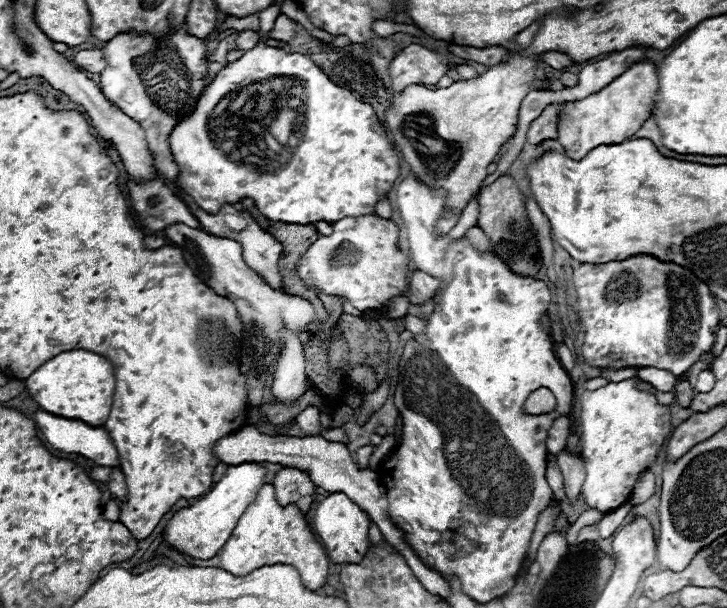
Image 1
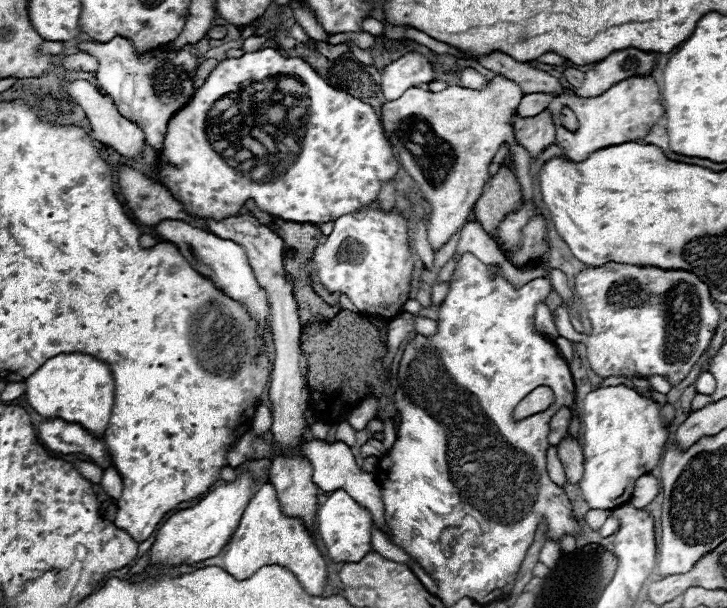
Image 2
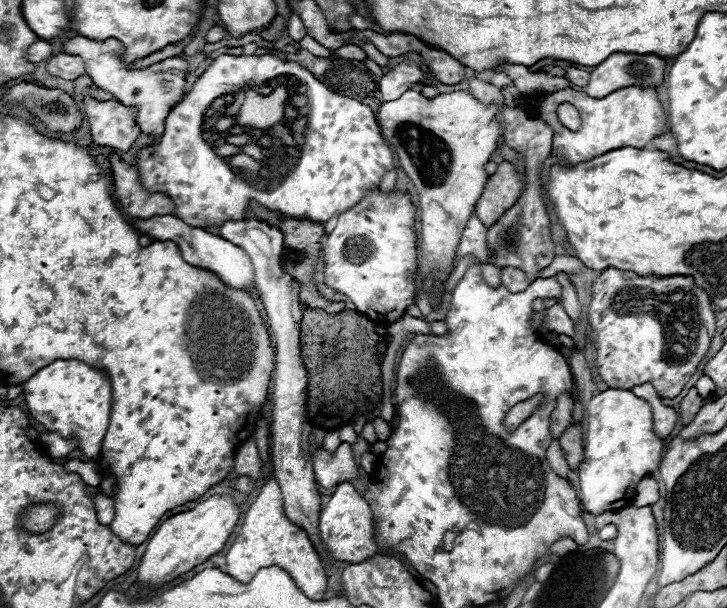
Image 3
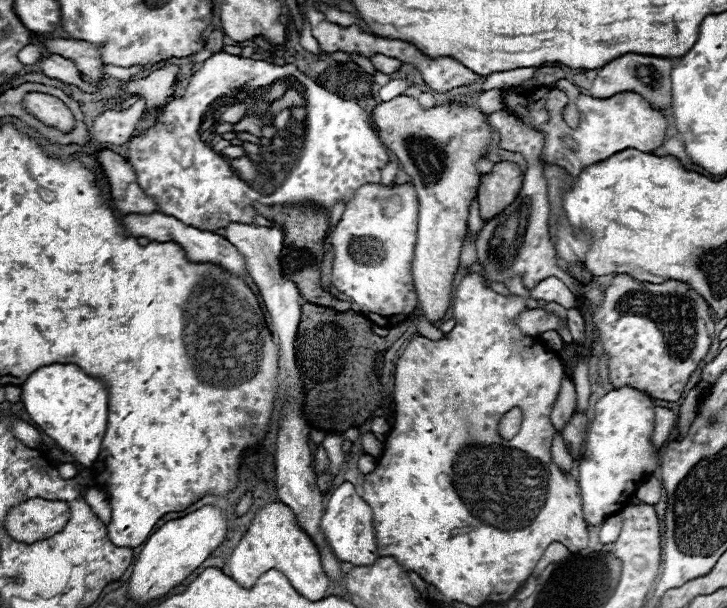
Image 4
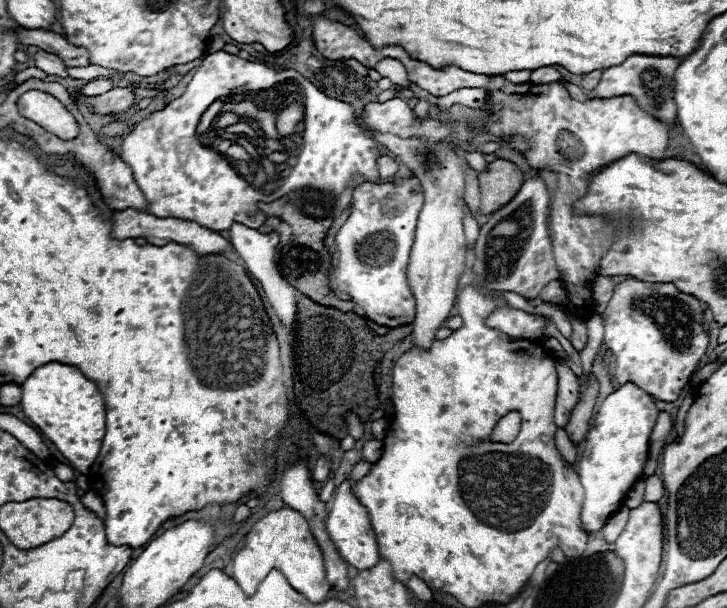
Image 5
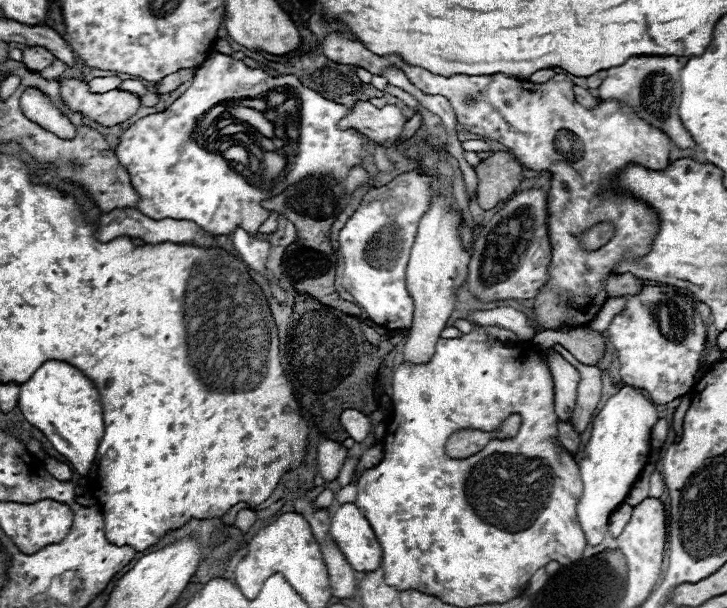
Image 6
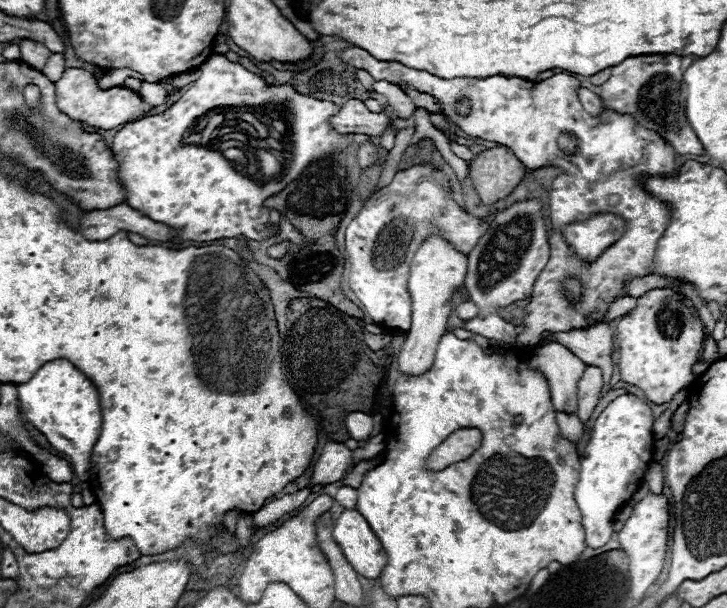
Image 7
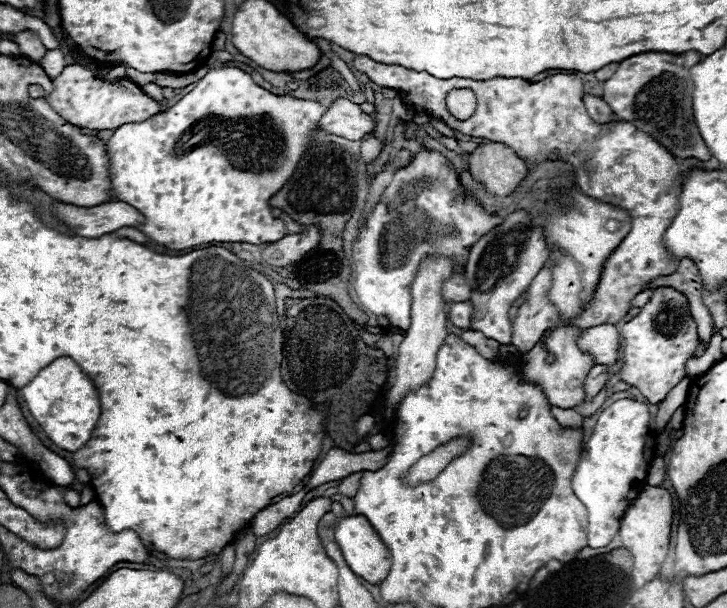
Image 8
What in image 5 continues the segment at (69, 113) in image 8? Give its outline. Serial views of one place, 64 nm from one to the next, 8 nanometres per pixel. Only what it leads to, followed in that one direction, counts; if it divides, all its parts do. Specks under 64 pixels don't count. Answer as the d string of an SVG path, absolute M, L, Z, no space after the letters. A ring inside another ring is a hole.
M112 88L106 94L86 98L86 106L98 114L124 114L134 104L134 94L128 88Z

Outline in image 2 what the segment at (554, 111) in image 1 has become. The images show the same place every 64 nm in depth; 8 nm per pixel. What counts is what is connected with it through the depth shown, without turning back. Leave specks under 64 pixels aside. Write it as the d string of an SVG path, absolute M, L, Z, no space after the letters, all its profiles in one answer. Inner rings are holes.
M544 110L542 114L526 120L514 116L514 126L516 126L516 142L524 146L530 154L540 154L546 146L554 144L556 140L556 130L550 110Z

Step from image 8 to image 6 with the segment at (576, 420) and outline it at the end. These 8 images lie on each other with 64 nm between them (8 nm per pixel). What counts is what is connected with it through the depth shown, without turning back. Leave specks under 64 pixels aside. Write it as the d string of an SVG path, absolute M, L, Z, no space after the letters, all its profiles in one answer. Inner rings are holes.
M560 422L558 424L558 442L566 448L570 456L576 456L578 446L580 446L580 436L572 430L570 422Z

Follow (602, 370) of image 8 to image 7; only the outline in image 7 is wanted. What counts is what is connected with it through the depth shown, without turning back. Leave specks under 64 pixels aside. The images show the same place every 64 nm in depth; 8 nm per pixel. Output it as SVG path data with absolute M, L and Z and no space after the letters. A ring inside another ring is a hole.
M588 366L584 370L582 380L578 382L578 408L576 414L580 418L580 422L588 422L592 410L596 408L598 400L600 400L600 392L602 392L602 370L596 366Z

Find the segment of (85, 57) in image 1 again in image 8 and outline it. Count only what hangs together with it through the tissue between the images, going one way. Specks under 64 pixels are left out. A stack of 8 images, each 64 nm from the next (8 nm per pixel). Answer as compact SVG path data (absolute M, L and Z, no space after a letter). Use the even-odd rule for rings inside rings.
M20 32L14 42L20 46L20 54L24 58L30 58L30 62L42 62L42 58L46 56L46 48L42 46L40 38L34 34L34 32Z

